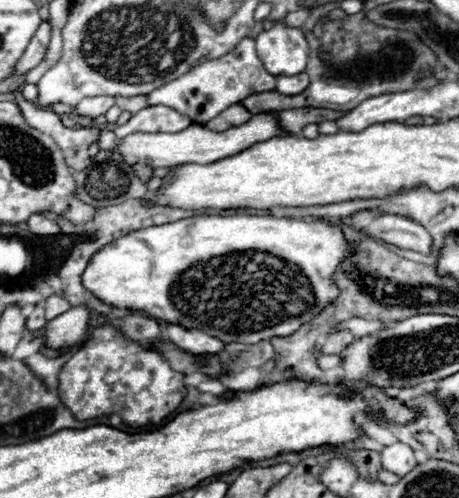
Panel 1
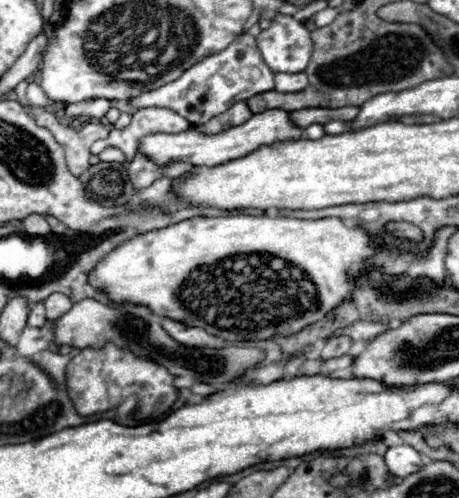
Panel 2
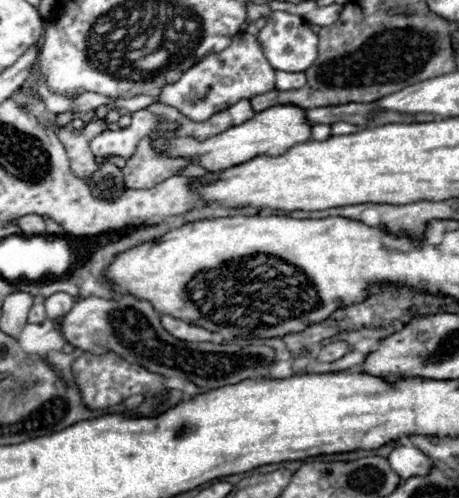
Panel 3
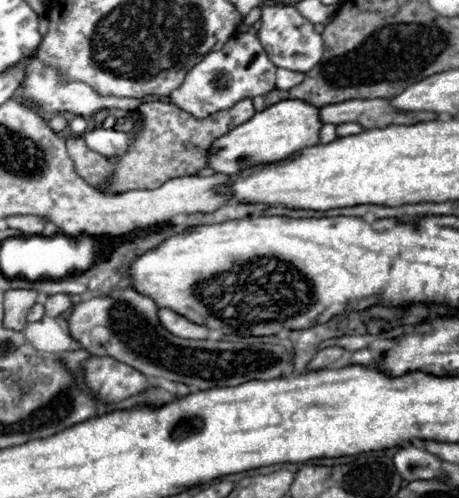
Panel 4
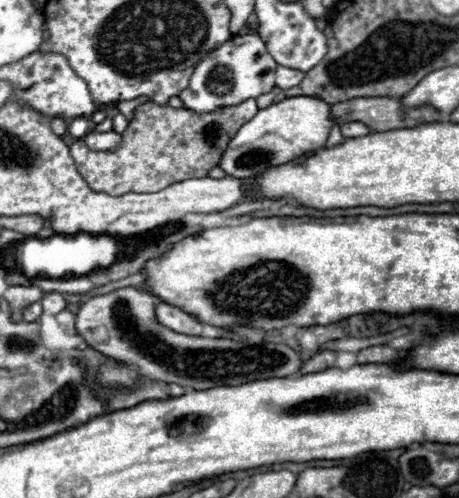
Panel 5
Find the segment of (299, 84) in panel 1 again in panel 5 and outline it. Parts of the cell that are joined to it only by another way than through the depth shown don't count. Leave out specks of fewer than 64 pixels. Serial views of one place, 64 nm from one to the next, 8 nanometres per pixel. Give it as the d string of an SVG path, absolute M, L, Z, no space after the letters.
M278 66L276 68L276 86L278 88L292 88L296 84L300 84L304 78L304 72L300 70L294 70L294 68L288 68L288 66Z

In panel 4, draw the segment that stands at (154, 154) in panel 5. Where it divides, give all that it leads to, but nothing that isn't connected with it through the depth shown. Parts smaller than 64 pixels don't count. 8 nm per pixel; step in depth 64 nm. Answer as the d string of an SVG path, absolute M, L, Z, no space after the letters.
M250 98L240 100L228 110L214 112L206 118L194 118L192 114L180 110L174 104L152 100L138 106L140 114L140 128L132 128L132 140L126 154L108 158L104 154L98 154L90 150L82 136L70 136L66 140L68 154L74 160L76 172L94 188L106 186L110 194L120 194L128 190L152 190L160 188L164 182L180 176L192 176L198 174L198 170L208 166L208 154L212 148L212 142L216 142L220 136L228 134L236 126L248 122L256 110Z

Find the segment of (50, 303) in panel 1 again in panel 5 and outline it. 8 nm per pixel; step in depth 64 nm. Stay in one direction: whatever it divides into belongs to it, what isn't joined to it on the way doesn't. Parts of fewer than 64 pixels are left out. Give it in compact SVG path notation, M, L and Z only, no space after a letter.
M48 292L48 294L44 294L44 298L42 298L42 308L44 308L44 314L56 316L58 312L62 312L62 310L66 308L66 300L64 300L62 294L58 294L58 292Z

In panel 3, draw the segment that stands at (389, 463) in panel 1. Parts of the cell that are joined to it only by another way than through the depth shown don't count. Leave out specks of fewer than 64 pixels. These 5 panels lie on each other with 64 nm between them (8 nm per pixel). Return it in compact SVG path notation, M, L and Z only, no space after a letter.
M396 446L388 456L388 462L402 480L408 480L412 476L426 476L434 468L432 460L416 446Z

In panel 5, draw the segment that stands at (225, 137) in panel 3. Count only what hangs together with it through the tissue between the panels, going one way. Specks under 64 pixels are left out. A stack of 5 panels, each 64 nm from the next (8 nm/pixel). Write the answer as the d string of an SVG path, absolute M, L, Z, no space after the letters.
M294 96L280 100L258 110L258 114L236 132L232 144L228 144L228 152L224 152L220 168L234 178L258 176L268 168L294 162L324 148L330 130L336 124L336 118L332 118L332 106L318 96Z

